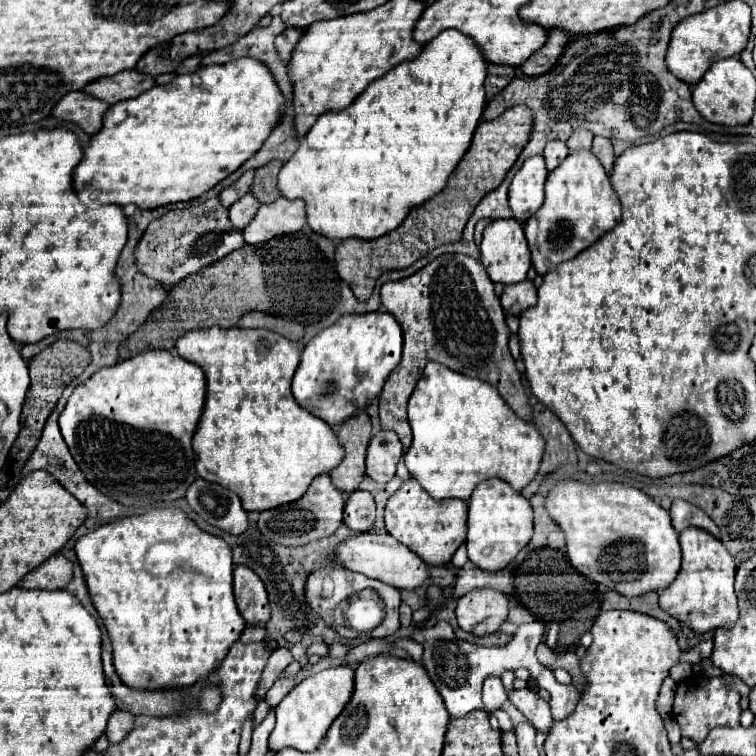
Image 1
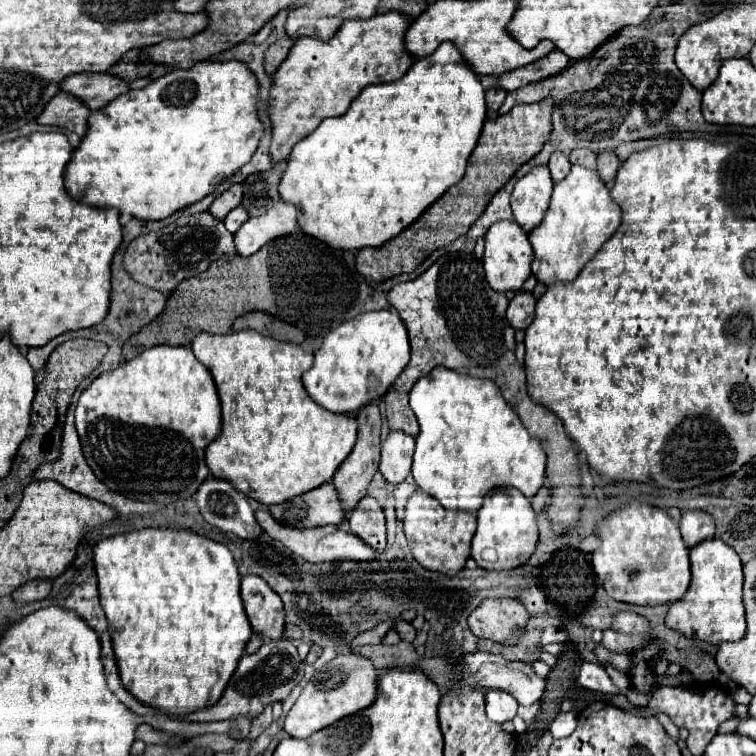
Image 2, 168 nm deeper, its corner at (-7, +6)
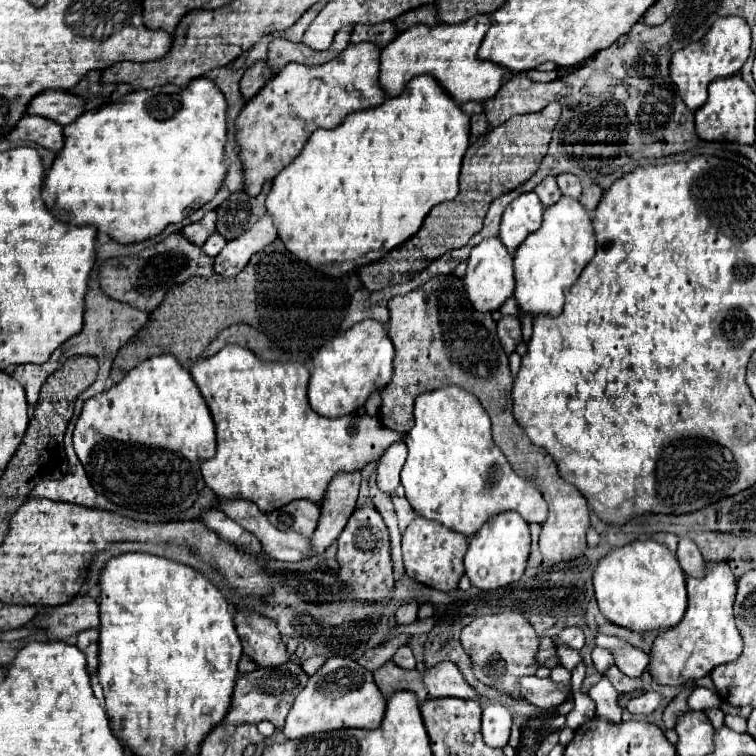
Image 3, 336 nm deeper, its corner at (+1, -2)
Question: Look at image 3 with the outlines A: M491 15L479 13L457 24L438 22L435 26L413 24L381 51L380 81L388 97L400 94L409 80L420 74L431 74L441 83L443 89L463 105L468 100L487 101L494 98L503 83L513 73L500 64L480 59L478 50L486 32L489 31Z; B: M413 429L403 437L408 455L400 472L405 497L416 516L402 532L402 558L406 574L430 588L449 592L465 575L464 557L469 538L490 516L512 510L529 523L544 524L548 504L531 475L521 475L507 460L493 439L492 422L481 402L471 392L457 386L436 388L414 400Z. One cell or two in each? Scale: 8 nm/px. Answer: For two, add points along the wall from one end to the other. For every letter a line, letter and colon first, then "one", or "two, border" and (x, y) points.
A: one
B: two, border (416, 515), (436, 520), (451, 529), (459, 531), (468, 538)

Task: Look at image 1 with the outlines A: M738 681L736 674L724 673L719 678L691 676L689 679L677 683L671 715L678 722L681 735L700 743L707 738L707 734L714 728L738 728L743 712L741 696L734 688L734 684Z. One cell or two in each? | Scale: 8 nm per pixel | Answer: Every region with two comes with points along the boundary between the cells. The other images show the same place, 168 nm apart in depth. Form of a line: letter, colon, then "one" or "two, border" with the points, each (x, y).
A: one

